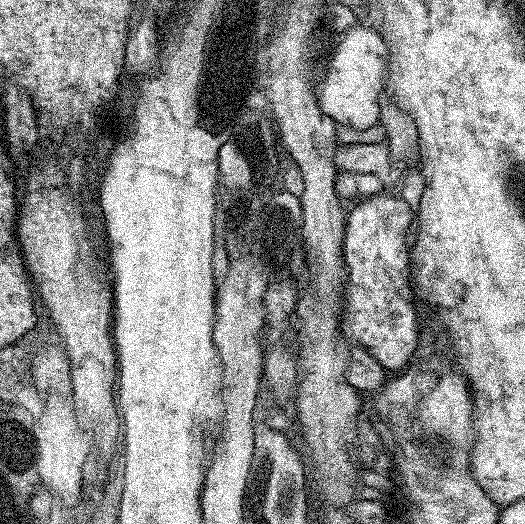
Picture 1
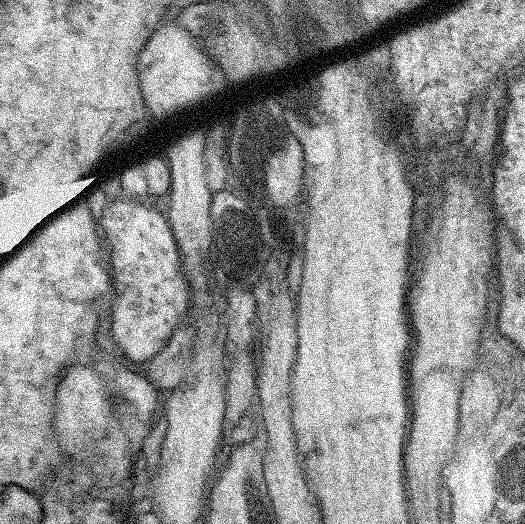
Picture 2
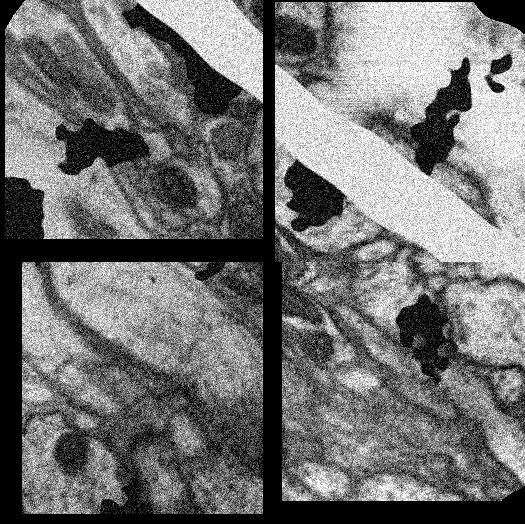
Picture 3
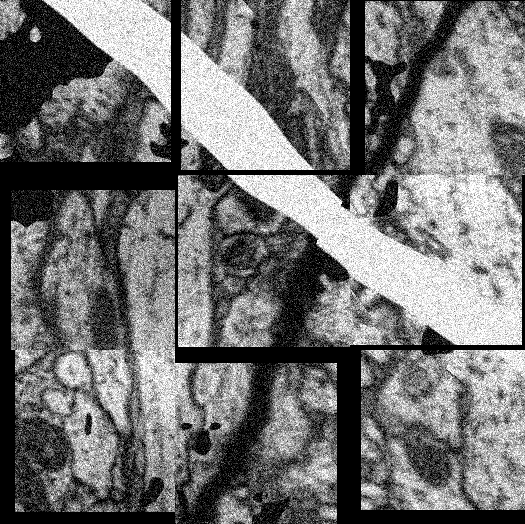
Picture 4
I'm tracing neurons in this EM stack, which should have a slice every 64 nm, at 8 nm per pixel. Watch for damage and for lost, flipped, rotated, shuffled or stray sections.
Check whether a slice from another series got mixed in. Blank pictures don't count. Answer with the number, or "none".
none

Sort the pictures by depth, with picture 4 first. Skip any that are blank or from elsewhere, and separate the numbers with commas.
4, 1, 2, 3

